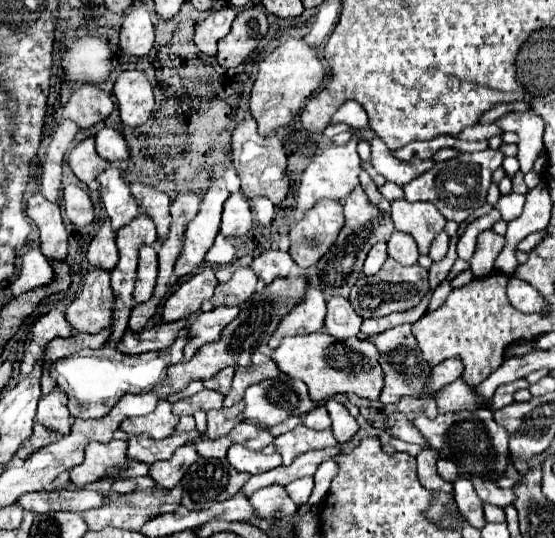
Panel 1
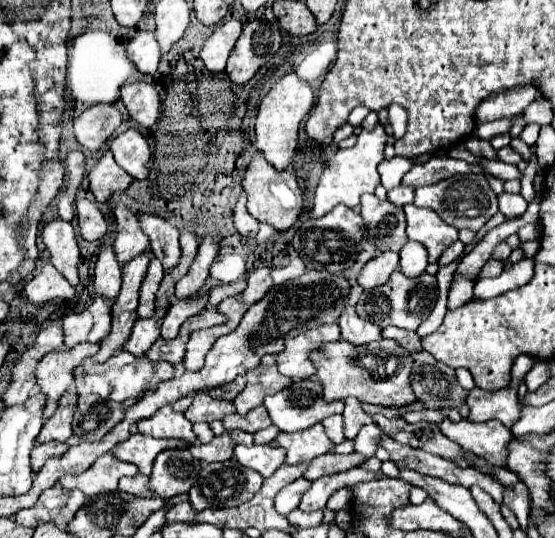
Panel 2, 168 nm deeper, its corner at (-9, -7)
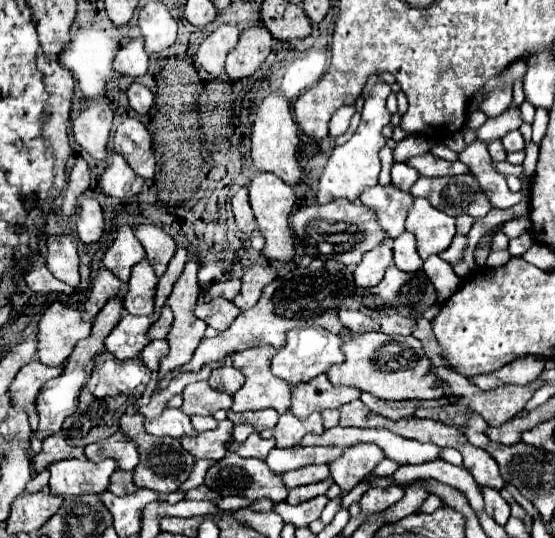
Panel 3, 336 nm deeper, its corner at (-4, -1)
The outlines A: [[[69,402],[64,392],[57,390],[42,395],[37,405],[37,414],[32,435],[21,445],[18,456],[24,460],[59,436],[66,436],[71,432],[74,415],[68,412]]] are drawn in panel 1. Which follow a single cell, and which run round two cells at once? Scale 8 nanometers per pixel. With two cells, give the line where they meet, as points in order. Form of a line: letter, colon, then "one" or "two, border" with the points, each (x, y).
A: two, border (35, 421), (37, 420), (46, 428), (54, 430), (59, 435)

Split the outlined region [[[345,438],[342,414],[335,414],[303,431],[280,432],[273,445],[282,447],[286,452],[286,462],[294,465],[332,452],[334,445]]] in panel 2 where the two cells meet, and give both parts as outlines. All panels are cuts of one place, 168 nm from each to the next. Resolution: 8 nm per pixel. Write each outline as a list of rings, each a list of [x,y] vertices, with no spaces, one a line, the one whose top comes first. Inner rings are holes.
[[[335,414],[329,417],[326,417],[322,421],[323,427],[325,429],[326,435],[329,436],[329,439],[333,443],[339,444],[345,440],[343,433],[343,417],[342,414]]]
[[[320,422],[303,431],[280,432],[275,437],[273,445],[282,447],[282,450],[286,452],[286,462],[294,465],[332,452],[336,443],[329,439],[322,422]]]

